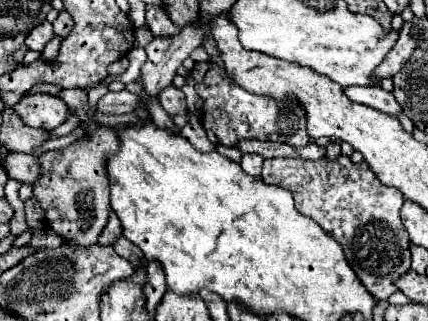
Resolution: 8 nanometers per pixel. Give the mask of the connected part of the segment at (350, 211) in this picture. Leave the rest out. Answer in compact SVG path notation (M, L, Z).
M343 155L335 161L329 161L329 159L319 159L319 161L265 159L261 179L265 183L279 185L279 187L291 191L295 197L297 211L311 217L313 221L317 221L329 235L333 235L339 241L351 269L355 271L355 275L361 279L361 283L367 287L367 291L375 299L379 299L379 301L389 299L389 295L393 295L397 291L395 281L403 273L407 273L411 267L409 235L399 217L399 209L405 199L397 189L383 185L367 165L355 165L349 157L343 157Z

